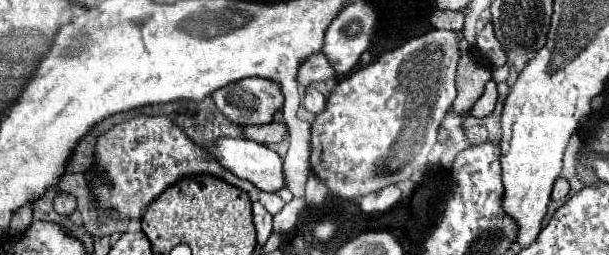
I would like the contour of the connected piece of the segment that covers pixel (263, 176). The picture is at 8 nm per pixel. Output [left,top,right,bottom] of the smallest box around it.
[203,137,283,193]

